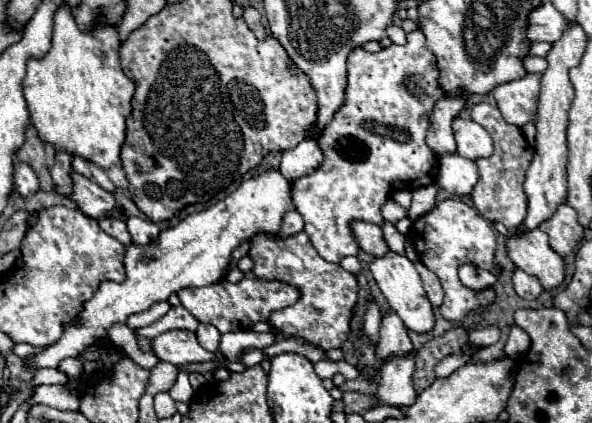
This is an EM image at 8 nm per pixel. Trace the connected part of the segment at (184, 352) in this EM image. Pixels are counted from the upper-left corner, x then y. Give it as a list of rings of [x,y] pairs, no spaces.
[[[173,329],[155,337],[153,351],[161,361],[173,363],[175,367],[185,367],[189,363],[205,363],[215,359],[215,353],[209,353],[199,345],[195,333],[183,329]]]

